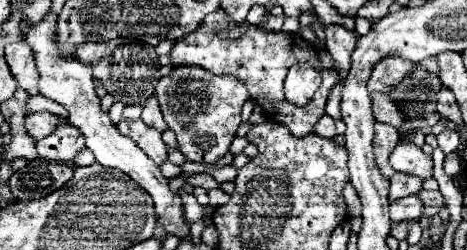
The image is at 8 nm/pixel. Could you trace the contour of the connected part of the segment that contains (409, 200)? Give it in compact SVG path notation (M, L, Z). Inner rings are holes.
M411 195L411 197L403 197L395 203L391 203L389 207L389 213L391 213L391 221L411 221L411 219L419 219L421 213L423 213L423 201L419 201L417 195Z

